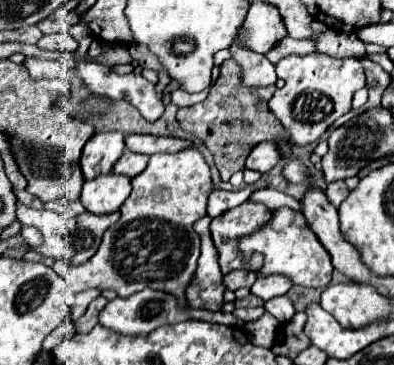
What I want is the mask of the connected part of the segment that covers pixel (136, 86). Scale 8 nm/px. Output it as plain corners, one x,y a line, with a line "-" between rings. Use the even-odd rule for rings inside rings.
78,22
78,24
74,24
74,26
68,26
68,28
70,28
68,32
78,40
78,50
74,52
74,54
76,54
76,74
78,74
78,78
84,82
84,86
86,86
88,90
92,90
92,92
96,92
96,94
106,94
106,96
112,98
112,100
126,100
126,102
134,104
134,106
142,112
142,116
144,116
146,120
150,120
150,122
154,122
156,118
162,116
162,112
164,112
162,98
156,96
152,82
148,82
142,74
130,72
130,74
124,74
124,76
122,76
122,74
116,74
114,70
110,70
108,66
98,64
96,60
92,60
92,58
88,56
88,46
90,46
90,42
92,42
92,34
90,34
88,30
82,30
82,22

